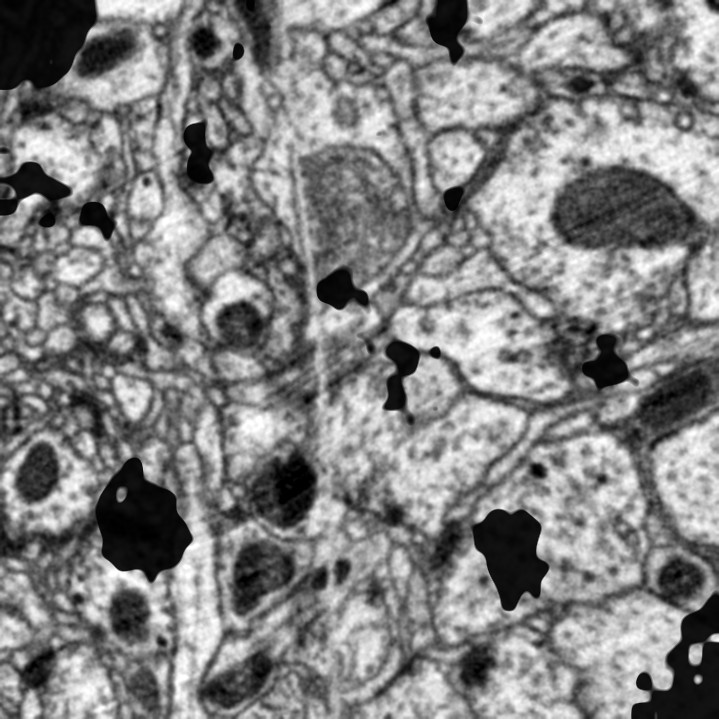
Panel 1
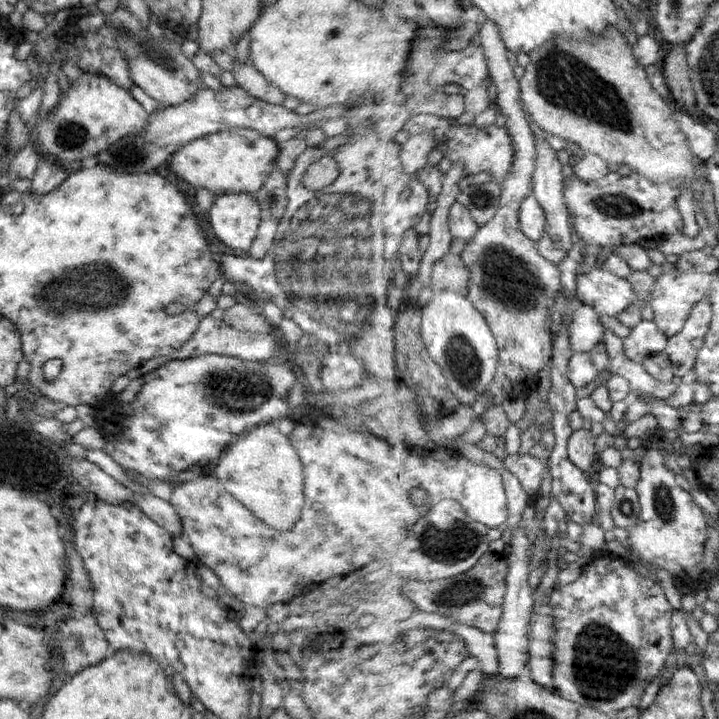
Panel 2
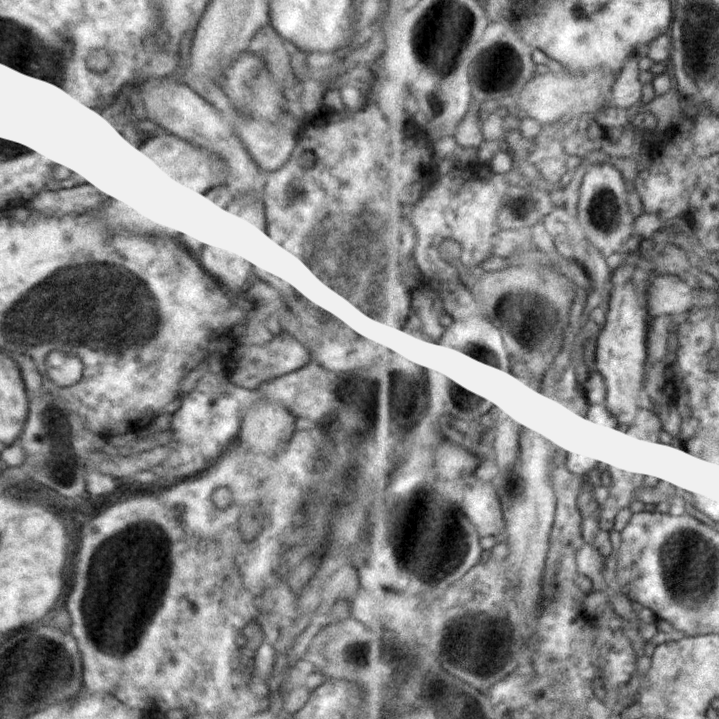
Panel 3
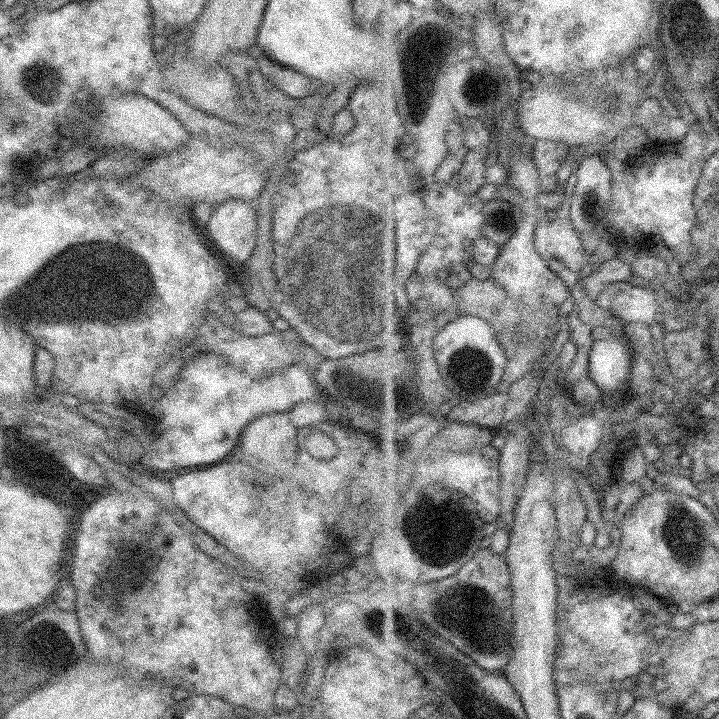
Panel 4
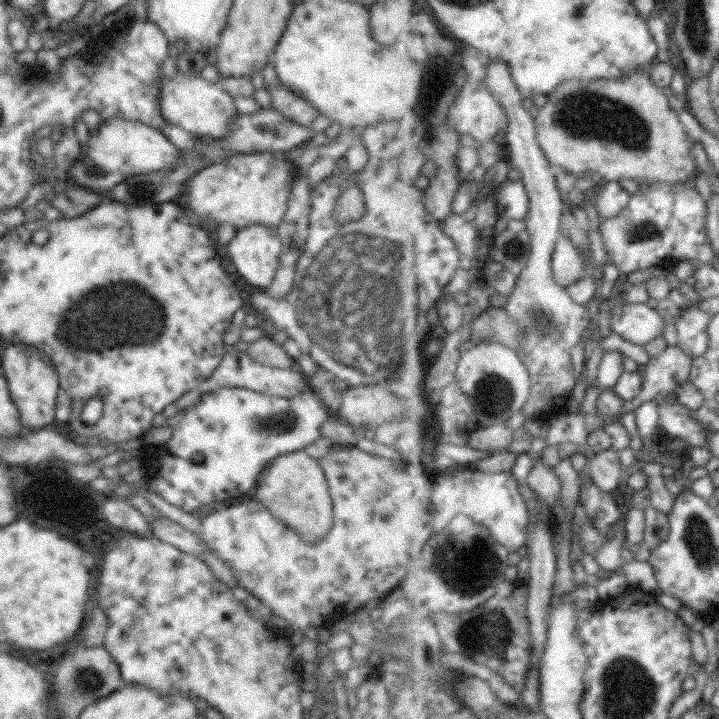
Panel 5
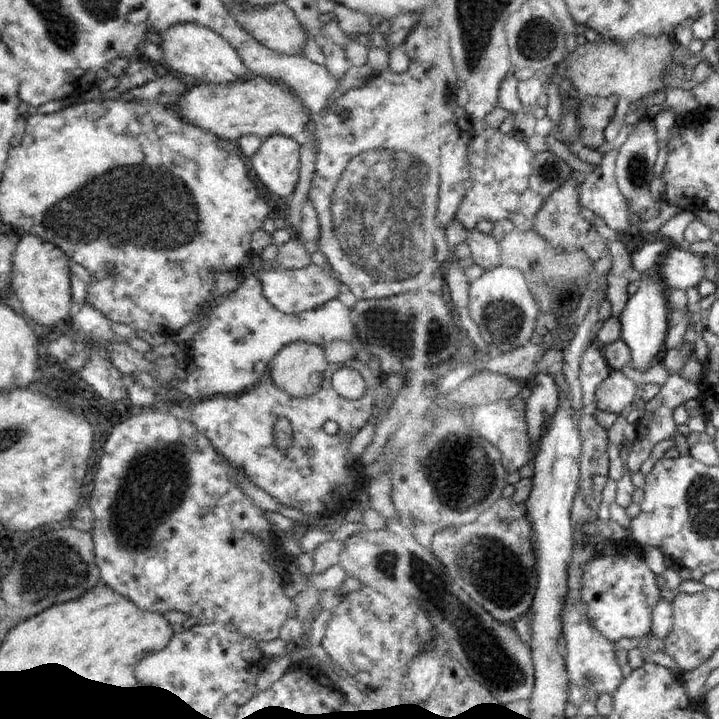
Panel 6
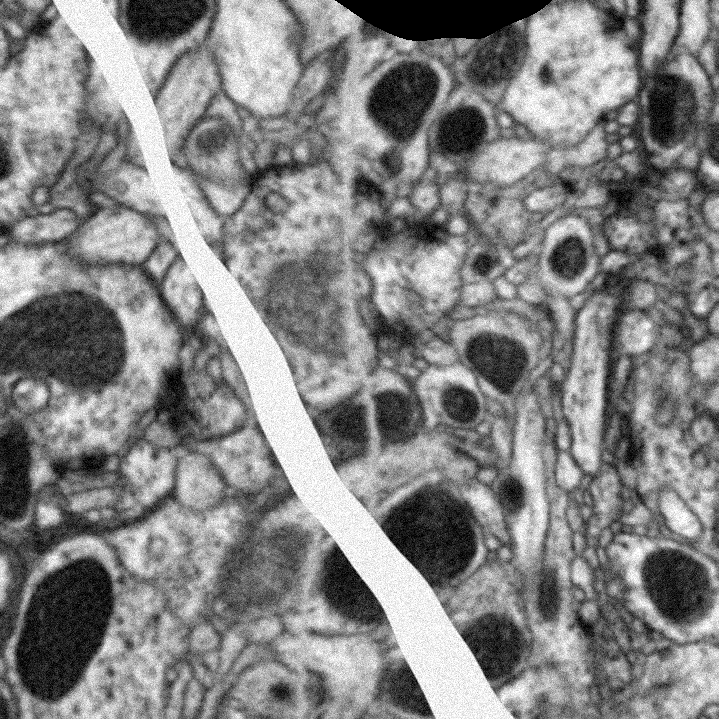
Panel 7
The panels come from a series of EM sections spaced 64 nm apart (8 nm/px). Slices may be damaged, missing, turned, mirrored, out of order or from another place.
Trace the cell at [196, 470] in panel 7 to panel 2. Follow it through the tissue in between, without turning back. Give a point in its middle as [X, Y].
[261, 469]

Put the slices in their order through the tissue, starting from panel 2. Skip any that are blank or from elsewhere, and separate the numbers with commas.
2, 5, 1, 4, 6, 3, 7

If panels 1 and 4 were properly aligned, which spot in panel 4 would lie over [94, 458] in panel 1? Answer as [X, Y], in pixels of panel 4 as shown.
[621, 512]

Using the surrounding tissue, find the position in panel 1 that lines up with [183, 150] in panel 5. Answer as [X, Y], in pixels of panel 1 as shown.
[526, 40]

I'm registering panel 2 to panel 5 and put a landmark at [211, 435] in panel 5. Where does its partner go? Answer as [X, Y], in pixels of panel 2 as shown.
[180, 402]

